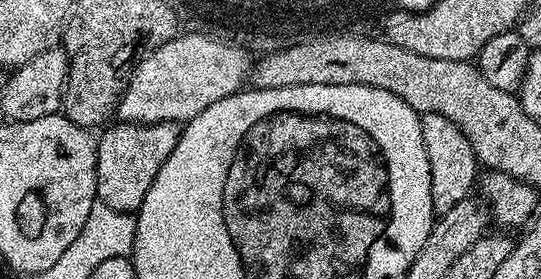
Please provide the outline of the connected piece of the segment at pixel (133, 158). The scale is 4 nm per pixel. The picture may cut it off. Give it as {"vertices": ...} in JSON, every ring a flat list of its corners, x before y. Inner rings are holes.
{"vertices":[[116,122,105,127,96,141,97,201,110,206,110,210,135,214,146,198,146,190,154,186,154,178,158,178,162,162,166,162,166,158,170,158,170,150,178,146,180,129,181,125,177,122,157,124]]}

